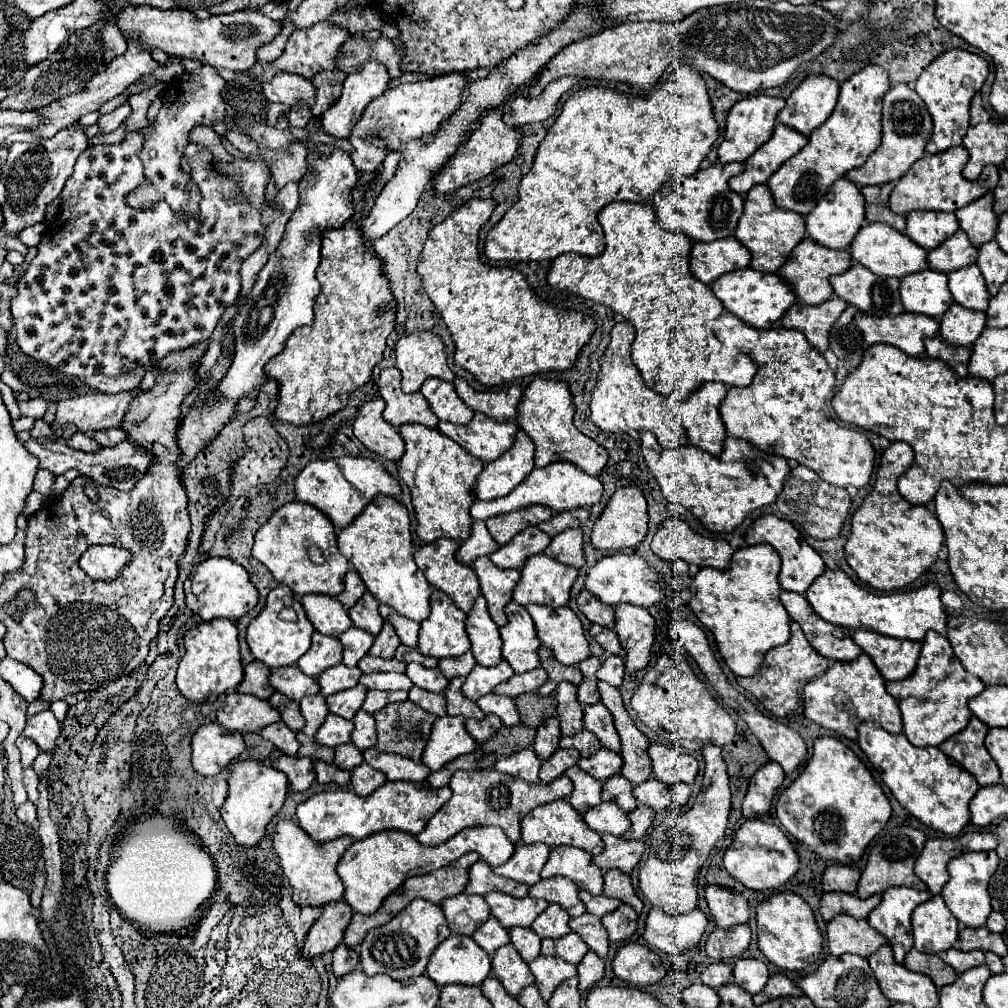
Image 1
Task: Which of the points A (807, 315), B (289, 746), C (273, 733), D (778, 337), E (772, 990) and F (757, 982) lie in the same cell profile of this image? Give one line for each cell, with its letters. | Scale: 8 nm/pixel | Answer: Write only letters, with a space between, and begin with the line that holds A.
A
B C
D
E
F

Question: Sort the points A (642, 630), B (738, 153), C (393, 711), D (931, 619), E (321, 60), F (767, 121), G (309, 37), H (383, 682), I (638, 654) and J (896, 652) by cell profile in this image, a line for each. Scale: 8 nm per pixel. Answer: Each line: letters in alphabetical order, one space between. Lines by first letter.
A I
B F
C
D
E G
H
J

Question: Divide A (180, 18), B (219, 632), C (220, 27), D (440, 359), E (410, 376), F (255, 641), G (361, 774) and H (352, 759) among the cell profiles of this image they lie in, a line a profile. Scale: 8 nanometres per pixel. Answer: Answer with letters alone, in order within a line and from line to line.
A C
B
D E
F
G
H

